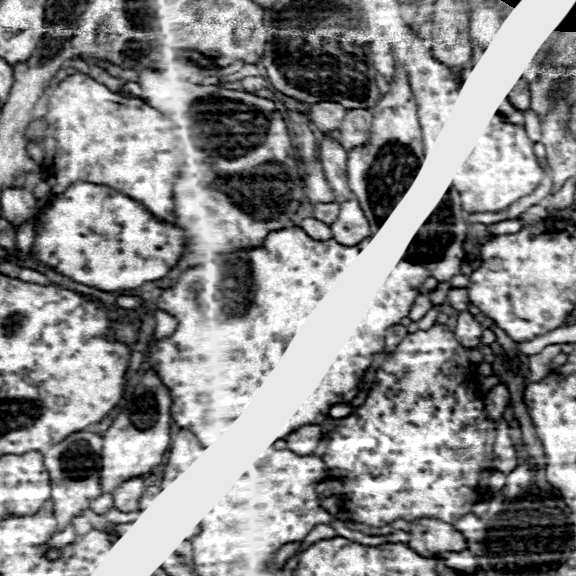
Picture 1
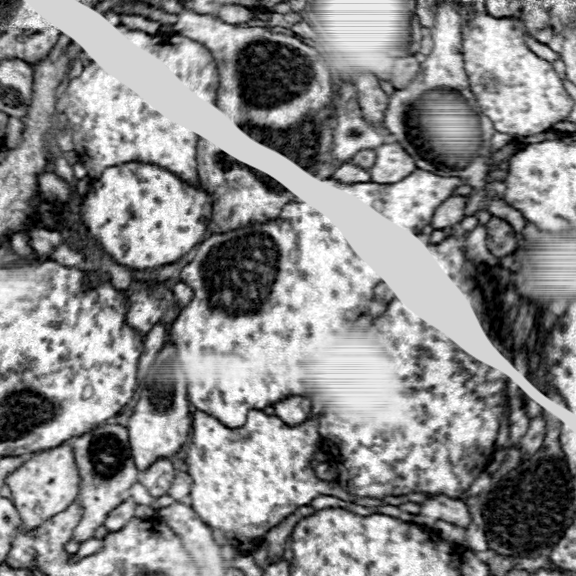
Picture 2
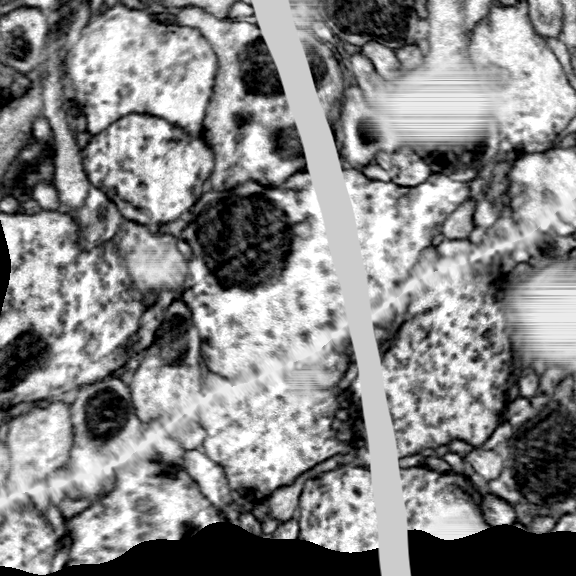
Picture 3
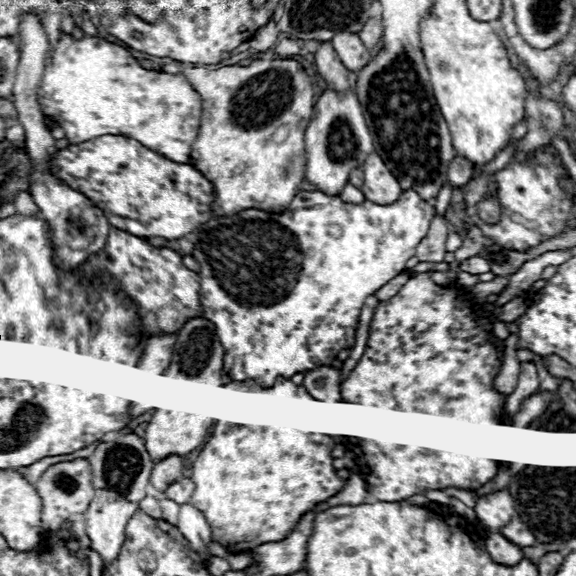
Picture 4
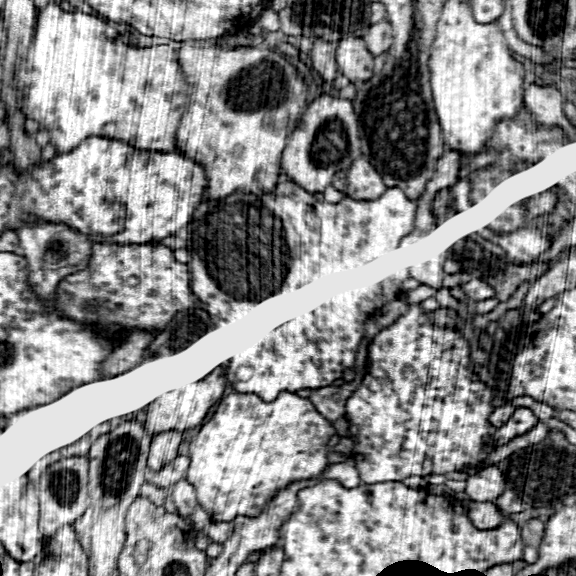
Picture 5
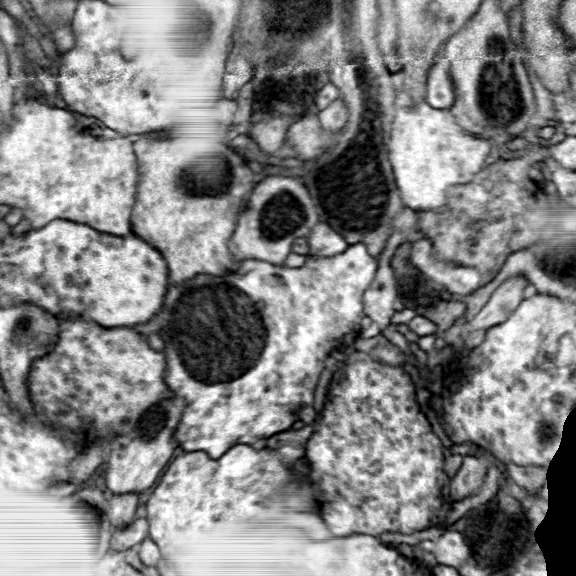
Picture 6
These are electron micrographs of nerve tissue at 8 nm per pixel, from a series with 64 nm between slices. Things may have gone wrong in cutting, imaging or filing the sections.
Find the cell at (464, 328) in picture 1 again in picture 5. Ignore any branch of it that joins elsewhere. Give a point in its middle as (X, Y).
(476, 289)

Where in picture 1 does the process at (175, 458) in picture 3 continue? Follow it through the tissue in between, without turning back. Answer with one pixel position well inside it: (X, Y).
(103, 503)

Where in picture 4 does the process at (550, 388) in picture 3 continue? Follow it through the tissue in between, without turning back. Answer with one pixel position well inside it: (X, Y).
(556, 366)

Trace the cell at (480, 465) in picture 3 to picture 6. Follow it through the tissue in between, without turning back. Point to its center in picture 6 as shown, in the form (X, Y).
(453, 549)

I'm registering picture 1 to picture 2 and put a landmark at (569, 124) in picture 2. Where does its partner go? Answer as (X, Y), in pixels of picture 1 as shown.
(538, 211)

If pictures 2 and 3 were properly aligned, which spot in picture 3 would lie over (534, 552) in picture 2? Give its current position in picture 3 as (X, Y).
(560, 498)

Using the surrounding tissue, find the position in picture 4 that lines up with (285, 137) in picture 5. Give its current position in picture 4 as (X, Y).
(298, 144)

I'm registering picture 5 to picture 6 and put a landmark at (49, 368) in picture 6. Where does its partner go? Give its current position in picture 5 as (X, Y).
(79, 283)

